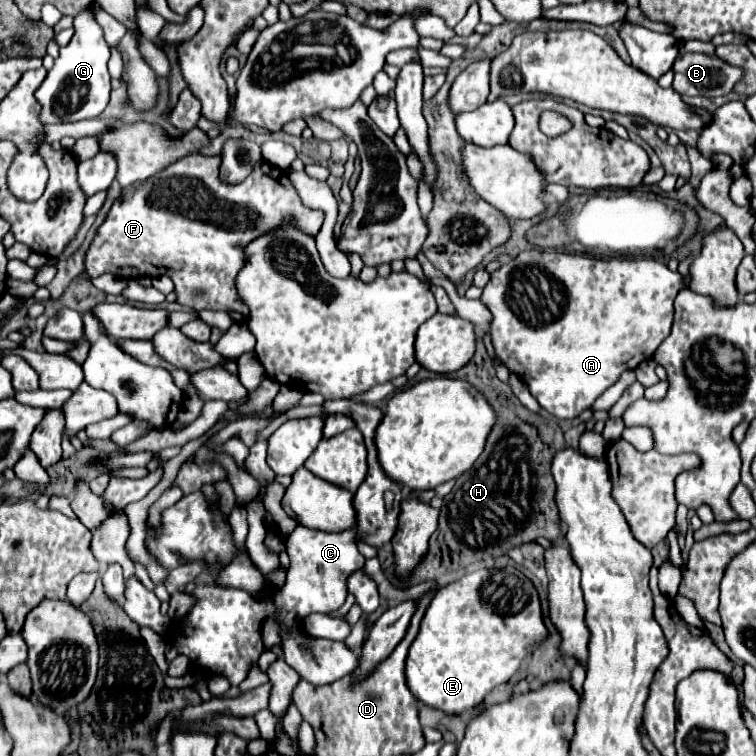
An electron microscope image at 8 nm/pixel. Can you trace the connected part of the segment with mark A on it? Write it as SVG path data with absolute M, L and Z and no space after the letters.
M522 251L492 273L480 301L492 311L492 345L504 365L518 375L544 411L558 419L576 419L618 377L652 359L656 347L670 335L674 299L690 279L670 271L656 259L612 258L604 261L587 255Z

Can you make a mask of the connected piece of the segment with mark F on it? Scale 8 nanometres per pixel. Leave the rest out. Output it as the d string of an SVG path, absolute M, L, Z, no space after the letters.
M188 155L188 157L182 157L180 161L172 163L170 167L166 167L166 169L162 171L162 179L154 179L154 177L152 177L152 179L142 181L142 183L134 183L132 187L126 187L126 189L122 191L122 197L112 205L112 209L110 209L106 221L102 223L102 227L98 229L98 235L94 237L90 249L86 251L86 273L88 273L90 277L98 277L98 275L102 275L102 273L112 273L112 275L116 275L118 279L124 279L124 281L128 281L128 279L138 279L138 277L142 277L142 275L150 275L150 277L152 277L152 275L164 273L164 275L168 275L168 277L174 281L174 287L176 287L174 291L176 291L176 295L178 295L176 301L178 301L180 305L190 307L190 309L196 309L196 311L202 311L202 309L226 311L226 313L234 319L234 323L246 323L246 321L248 321L248 307L244 305L244 301L240 299L240 295L236 295L236 275L240 273L240 267L244 267L244 247L246 247L252 239L258 239L260 235L266 235L268 231L278 231L280 227L286 227L288 223L284 223L284 221L288 221L288 219L292 219L292 223L294 223L296 229L302 229L302 231L306 231L306 235L316 237L318 231L320 231L320 227L322 227L322 221L324 221L324 211L304 207L302 201L300 201L300 197L298 197L298 193L294 191L294 187L290 185L290 181L288 181L288 177L286 177L286 173L284 173L282 169L278 169L278 167L266 163L266 161L260 161L260 163L256 163L256 167L254 167L252 173L248 175L248 179L244 179L244 181L238 183L238 185L230 185L230 183L224 183L224 179L220 179L220 155L216 155L216 157Z

